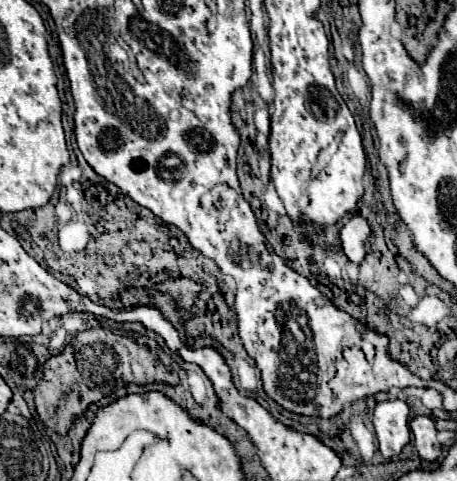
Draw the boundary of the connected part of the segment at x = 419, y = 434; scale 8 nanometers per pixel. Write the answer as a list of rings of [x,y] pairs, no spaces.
[[[431,417],[411,419],[411,431],[415,435],[415,449],[421,459],[437,461],[441,455],[441,445],[437,441],[437,429]]]

